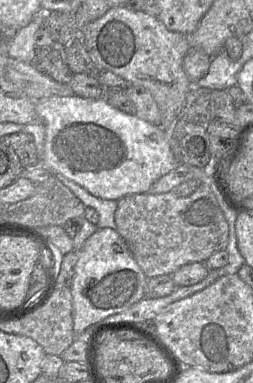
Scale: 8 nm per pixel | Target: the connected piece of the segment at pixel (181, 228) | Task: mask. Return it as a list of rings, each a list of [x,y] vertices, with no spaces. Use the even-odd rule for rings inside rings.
[[[200,185],[187,197],[178,197],[172,191],[125,196],[117,201],[115,224],[147,278],[172,275],[185,264],[205,263],[212,254],[226,250],[228,245],[228,223],[206,185]]]

